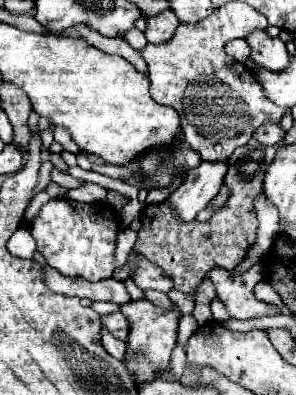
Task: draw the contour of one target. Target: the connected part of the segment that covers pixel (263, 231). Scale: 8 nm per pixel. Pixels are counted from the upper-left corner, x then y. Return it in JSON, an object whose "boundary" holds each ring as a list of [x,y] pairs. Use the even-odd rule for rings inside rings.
{"boundary":[[[260,193],[254,199],[254,209],[256,209],[256,217],[258,217],[258,231],[256,231],[256,243],[254,249],[246,255],[244,263],[240,267],[236,267],[234,271],[230,271],[232,275],[240,275],[246,273],[252,265],[260,263],[264,259],[264,255],[268,253],[268,249],[272,247],[274,235],[278,233],[278,209],[266,199],[264,193]]]}

